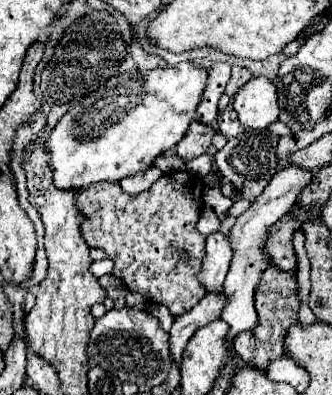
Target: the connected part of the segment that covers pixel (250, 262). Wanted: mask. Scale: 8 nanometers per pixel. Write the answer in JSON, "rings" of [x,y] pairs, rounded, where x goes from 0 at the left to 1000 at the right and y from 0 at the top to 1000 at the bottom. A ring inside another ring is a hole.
{"rings":[[[864,420],[858,430],[840,430],[822,456],[798,471],[798,481],[786,486],[786,496],[756,516],[756,527],[744,537],[732,537],[708,572],[690,587],[690,608],[702,623],[702,658],[696,658],[696,678],[690,694],[678,704],[672,734],[690,744],[690,770],[672,780],[666,790],[666,810],[678,810],[696,835],[684,861],[696,866],[720,841],[732,835],[762,835],[774,820],[774,795],[762,780],[762,759],[768,759],[768,729],[786,714],[786,699],[804,678],[798,663],[798,633],[786,633],[786,623],[804,623],[804,603],[810,603],[810,582],[828,562],[840,562],[858,542],[870,542],[877,522],[889,516],[901,486],[913,471],[925,471],[943,451],[943,435],[931,430],[895,430],[895,420]]]}

